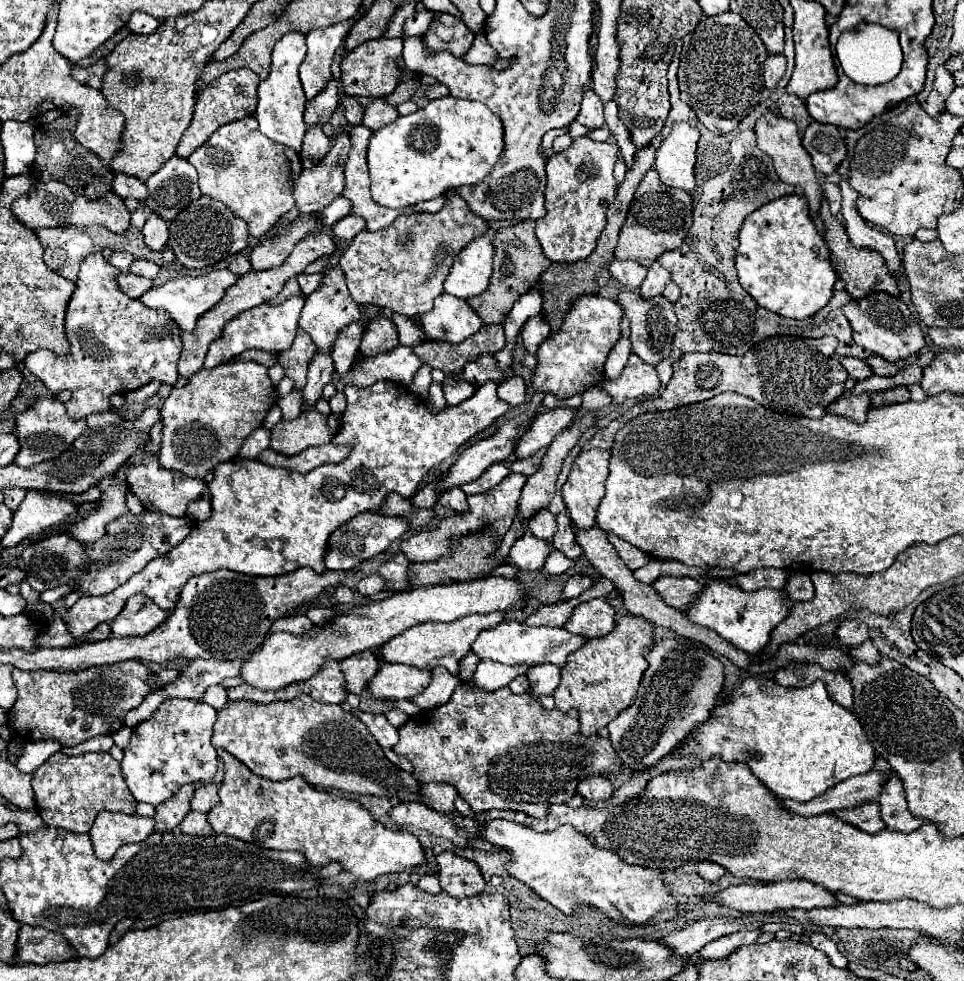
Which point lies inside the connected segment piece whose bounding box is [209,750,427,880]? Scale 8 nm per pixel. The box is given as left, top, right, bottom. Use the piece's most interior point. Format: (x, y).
(292, 815)

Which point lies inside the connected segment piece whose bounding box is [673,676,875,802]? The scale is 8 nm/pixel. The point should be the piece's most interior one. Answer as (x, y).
(797, 741)

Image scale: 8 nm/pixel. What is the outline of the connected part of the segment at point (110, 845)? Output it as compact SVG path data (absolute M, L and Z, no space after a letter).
M107 810L99 812L89 832L95 856L99 860L111 860L121 846L145 840L153 832L153 826L153 818Z

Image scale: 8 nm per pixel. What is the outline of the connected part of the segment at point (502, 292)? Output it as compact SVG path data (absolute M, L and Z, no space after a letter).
M523 220L507 228L499 228L493 238L495 256L493 256L493 276L489 288L467 300L467 304L479 314L479 318L485 324L501 324L511 310L511 306L539 280L539 272L545 272L547 266L551 266L551 260L547 260L539 248L539 240L535 236L535 222Z

